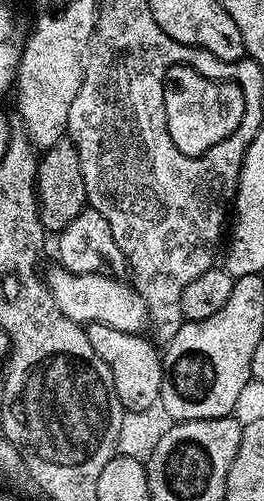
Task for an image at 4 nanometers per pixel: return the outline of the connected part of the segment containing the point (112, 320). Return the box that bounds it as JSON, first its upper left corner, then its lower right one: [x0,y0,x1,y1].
[45,266,149,333]

